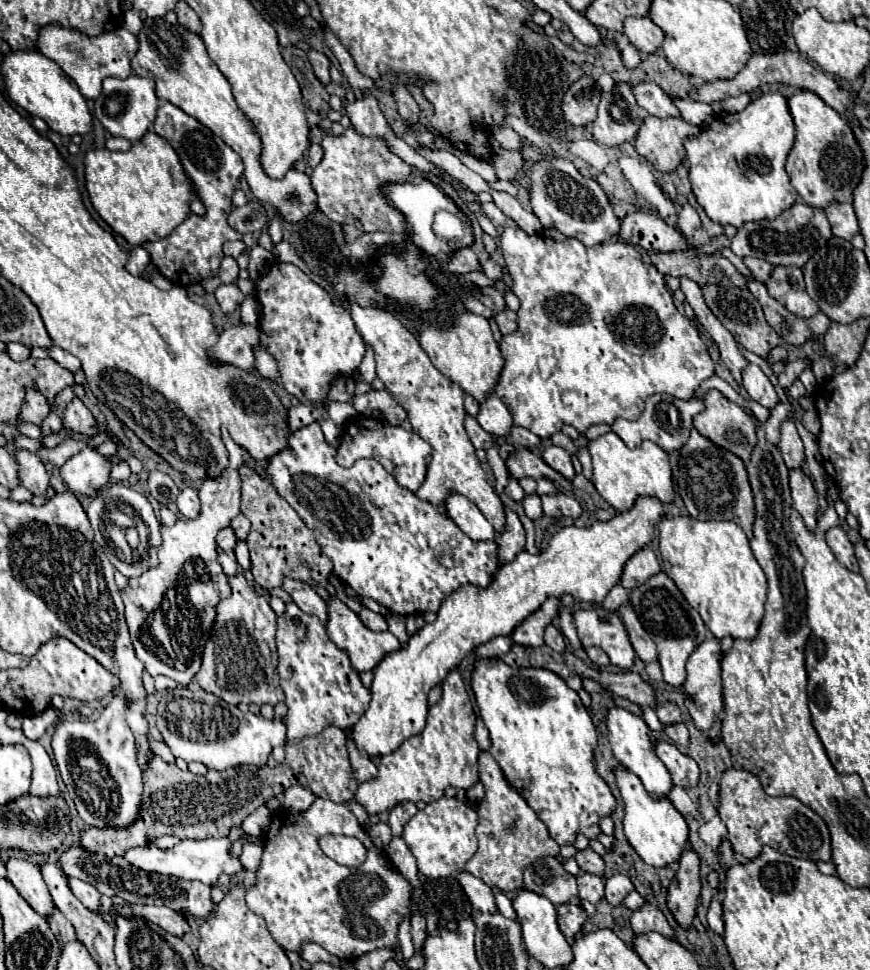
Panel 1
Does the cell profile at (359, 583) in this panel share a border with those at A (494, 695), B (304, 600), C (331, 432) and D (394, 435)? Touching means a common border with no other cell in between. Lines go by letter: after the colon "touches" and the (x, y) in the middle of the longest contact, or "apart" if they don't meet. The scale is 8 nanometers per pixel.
A: apart
B: apart
C: touches (325, 437)
D: touches (379, 463)

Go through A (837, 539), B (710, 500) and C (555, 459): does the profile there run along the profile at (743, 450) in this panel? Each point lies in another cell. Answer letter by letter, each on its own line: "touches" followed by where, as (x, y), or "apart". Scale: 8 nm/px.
A: apart
B: touches (719, 445)
C: apart

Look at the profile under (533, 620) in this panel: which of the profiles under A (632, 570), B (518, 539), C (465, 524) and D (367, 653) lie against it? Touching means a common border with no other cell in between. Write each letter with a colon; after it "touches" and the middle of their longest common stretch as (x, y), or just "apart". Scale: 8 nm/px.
A: apart
B: apart
C: apart
D: apart

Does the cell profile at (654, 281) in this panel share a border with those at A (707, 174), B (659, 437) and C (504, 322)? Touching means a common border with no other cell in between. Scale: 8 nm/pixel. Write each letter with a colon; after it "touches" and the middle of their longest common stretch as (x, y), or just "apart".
A: apart
B: touches (645, 402)
C: touches (515, 328)

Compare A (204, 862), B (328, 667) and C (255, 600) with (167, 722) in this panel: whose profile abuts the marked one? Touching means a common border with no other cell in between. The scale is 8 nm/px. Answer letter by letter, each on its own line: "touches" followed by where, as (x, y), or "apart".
A: apart
B: touches (286, 729)
C: touches (219, 697)

